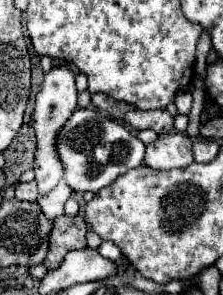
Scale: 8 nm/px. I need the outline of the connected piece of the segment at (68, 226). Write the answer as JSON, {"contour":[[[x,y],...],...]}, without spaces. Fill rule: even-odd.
{"contour":[[[59,216],[53,222],[53,230],[49,234],[49,252],[43,260],[47,270],[53,270],[61,264],[63,256],[69,250],[81,250],[87,246],[85,242],[85,220],[81,216]]]}

